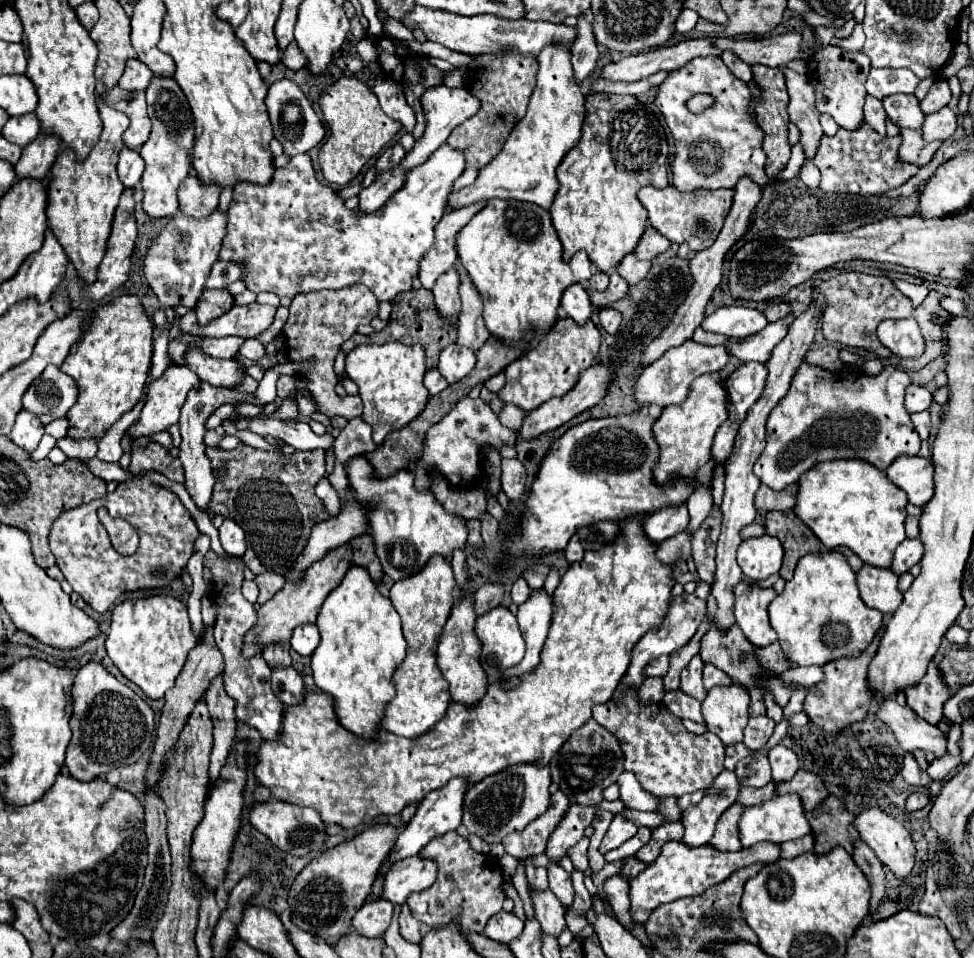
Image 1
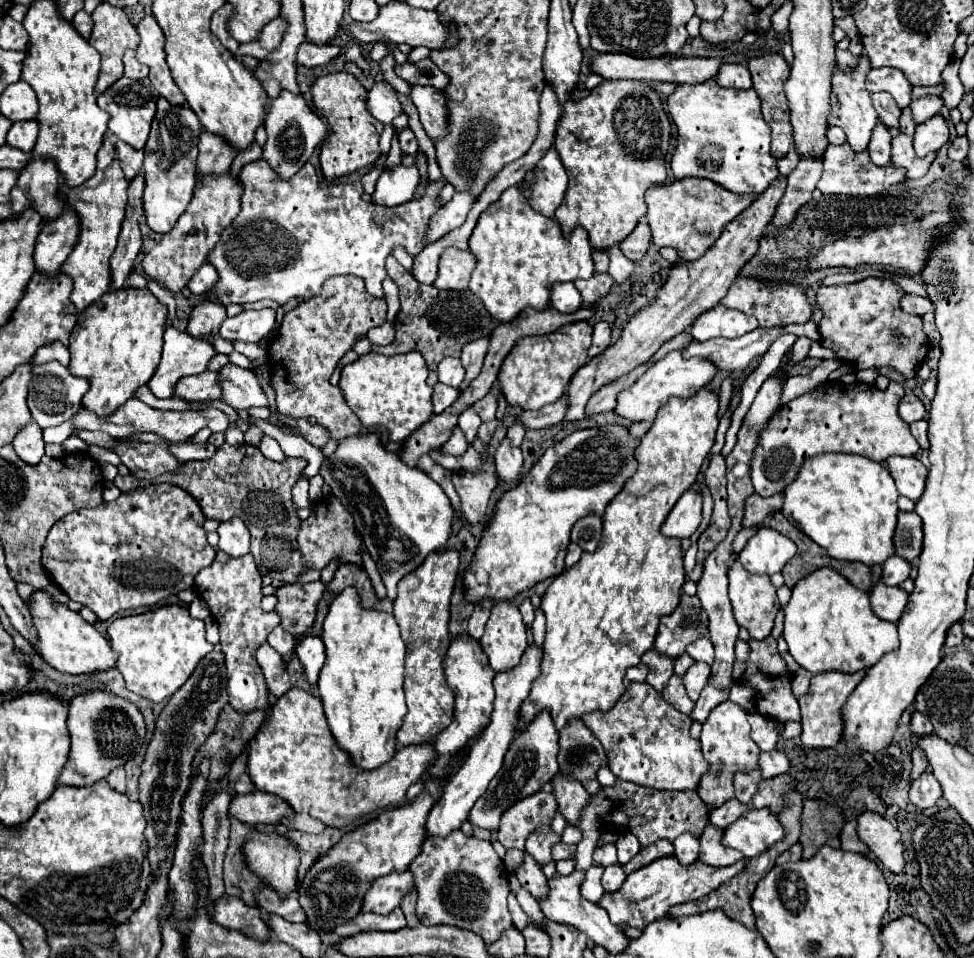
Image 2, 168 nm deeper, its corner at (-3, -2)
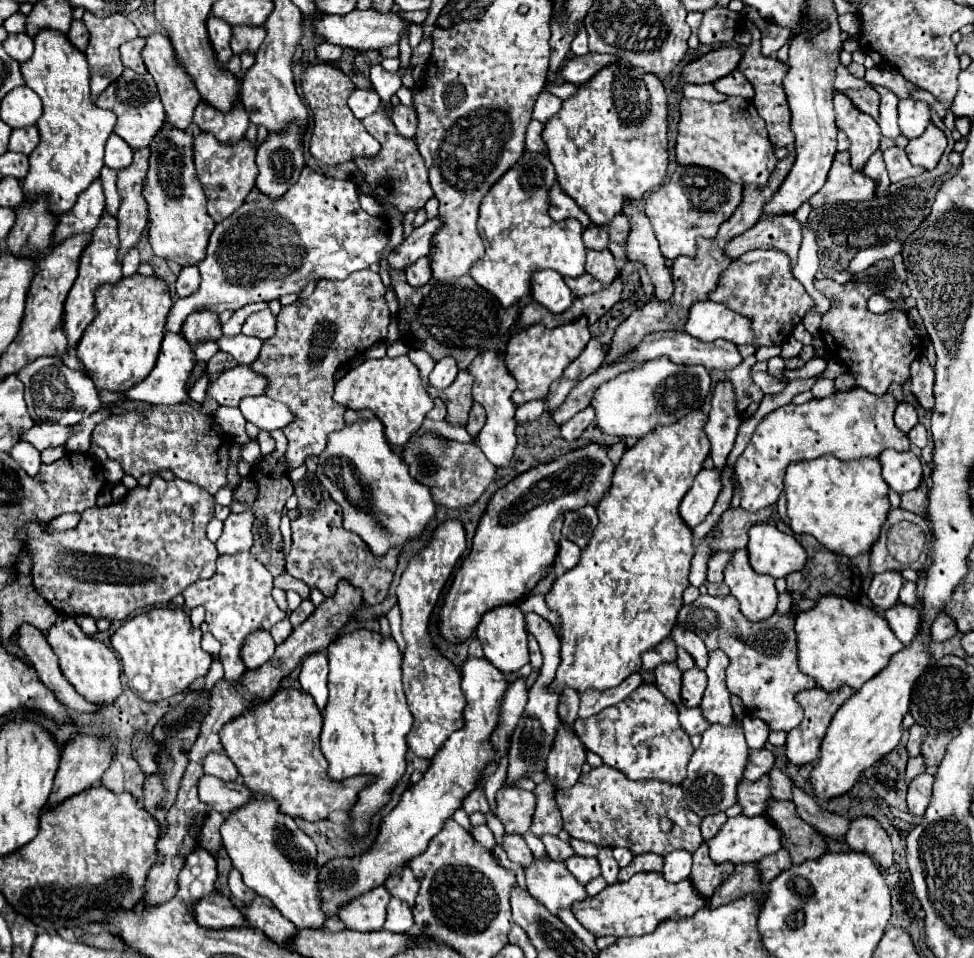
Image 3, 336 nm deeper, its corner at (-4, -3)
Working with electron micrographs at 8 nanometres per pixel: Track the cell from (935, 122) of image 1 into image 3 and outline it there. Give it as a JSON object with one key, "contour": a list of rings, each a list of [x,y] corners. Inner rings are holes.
{"contour":[[[930,123],[920,137],[910,139],[906,145],[906,153],[912,165],[920,165],[924,169],[934,169],[944,149],[946,149],[946,135],[934,123]]]}

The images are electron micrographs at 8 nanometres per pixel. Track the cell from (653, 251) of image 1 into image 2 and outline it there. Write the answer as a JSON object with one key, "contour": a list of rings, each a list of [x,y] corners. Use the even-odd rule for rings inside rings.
{"contour":[[[643,218],[641,224],[635,228],[635,232],[633,232],[631,236],[627,236],[627,240],[625,240],[623,244],[619,244],[621,252],[623,252],[629,260],[633,260],[633,262],[643,260],[643,256],[645,256],[647,250],[649,250],[649,246],[651,246],[651,230],[649,230],[649,224],[647,224],[645,218]]]}

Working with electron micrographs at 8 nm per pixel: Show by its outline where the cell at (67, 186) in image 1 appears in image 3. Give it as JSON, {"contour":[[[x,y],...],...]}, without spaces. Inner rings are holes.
{"contour":[[[104,213],[104,217],[100,219],[100,227],[96,227],[92,231],[92,243],[82,253],[80,269],[78,269],[78,279],[74,281],[74,287],[70,289],[66,305],[64,305],[62,329],[64,329],[66,337],[68,337],[68,351],[78,345],[84,329],[96,317],[94,291],[98,289],[98,285],[102,285],[102,283],[116,283],[116,279],[122,277],[122,263],[118,259],[118,249],[120,249],[120,241],[118,241],[118,219],[114,219],[108,213]]]}

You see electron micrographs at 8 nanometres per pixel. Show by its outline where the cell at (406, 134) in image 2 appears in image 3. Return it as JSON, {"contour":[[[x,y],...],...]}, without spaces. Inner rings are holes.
{"contour":[[[402,103],[392,107],[392,121],[406,139],[412,139],[412,133],[416,133],[416,111],[412,107],[406,107]]]}

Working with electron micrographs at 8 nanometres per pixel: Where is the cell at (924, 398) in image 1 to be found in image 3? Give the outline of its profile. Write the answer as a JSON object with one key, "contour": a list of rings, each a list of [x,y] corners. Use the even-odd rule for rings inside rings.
{"contour":[[[900,403],[896,407],[896,427],[902,431],[902,433],[908,433],[916,423],[918,423],[918,415],[916,415],[916,409],[910,405],[910,403]]]}

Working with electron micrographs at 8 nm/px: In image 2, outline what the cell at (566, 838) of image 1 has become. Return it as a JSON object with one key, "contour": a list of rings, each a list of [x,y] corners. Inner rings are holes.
{"contour":[[[559,774],[551,780],[551,784],[555,786],[559,812],[563,814],[563,818],[569,826],[575,826],[575,822],[579,820],[579,816],[583,814],[583,810],[589,802],[591,794],[577,780],[567,780],[565,776],[559,776]]]}

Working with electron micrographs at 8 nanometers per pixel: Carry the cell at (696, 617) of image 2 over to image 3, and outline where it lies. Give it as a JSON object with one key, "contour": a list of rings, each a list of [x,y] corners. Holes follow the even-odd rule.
{"contour":[[[700,595],[692,605],[680,609],[678,623],[688,631],[700,635],[706,641],[708,651],[722,649],[730,659],[728,689],[732,695],[738,695],[748,709],[748,715],[768,723],[772,731],[790,731],[800,725],[800,705],[796,705],[796,693],[804,689],[814,689],[816,681],[800,673],[798,669],[798,649],[796,649],[796,631],[794,631],[796,613],[786,615],[774,613],[768,621],[752,623],[748,621],[738,607],[734,595],[712,597]]]}

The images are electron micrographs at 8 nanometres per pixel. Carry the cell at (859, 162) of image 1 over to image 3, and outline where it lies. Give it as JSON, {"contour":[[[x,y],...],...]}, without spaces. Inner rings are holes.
{"contour":[[[848,151],[838,153],[830,167],[828,179],[824,187],[810,197],[810,207],[818,209],[824,203],[838,201],[868,201],[874,197],[874,181],[864,177],[862,171],[854,171],[850,167]]]}

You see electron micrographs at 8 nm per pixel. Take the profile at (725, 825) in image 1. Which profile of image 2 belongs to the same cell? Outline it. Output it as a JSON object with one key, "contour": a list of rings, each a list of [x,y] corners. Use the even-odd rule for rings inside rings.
{"contour":[[[707,824],[701,836],[701,852],[699,852],[699,860],[703,860],[705,864],[711,866],[729,866],[735,864],[737,860],[743,858],[743,854],[739,854],[737,850],[727,848],[721,840],[723,840],[723,828]]]}

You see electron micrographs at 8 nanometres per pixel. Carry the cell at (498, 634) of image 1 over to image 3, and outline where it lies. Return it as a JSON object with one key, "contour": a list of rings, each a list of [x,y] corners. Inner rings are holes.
{"contour":[[[500,605],[494,607],[492,611],[484,613],[480,619],[480,625],[476,627],[476,637],[482,643],[484,657],[502,673],[512,673],[524,667],[530,661],[528,653],[528,633],[526,633],[526,623],[524,615],[516,605]]]}

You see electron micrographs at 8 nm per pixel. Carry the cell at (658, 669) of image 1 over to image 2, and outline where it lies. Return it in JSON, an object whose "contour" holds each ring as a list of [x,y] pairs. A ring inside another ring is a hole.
{"contour":[[[645,664],[633,666],[633,668],[629,668],[629,670],[627,670],[627,676],[625,676],[625,684],[629,684],[631,680],[635,680],[635,682],[645,682],[647,674],[649,674],[649,668],[647,668]]]}

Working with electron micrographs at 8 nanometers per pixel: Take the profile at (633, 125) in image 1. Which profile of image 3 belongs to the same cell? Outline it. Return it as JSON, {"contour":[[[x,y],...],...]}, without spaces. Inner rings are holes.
{"contour":[[[618,59],[580,85],[572,97],[562,101],[560,113],[544,123],[542,139],[556,167],[558,183],[588,213],[592,223],[608,225],[614,215],[622,213],[626,197],[642,199],[664,181],[668,167],[666,117],[662,81]]]}

